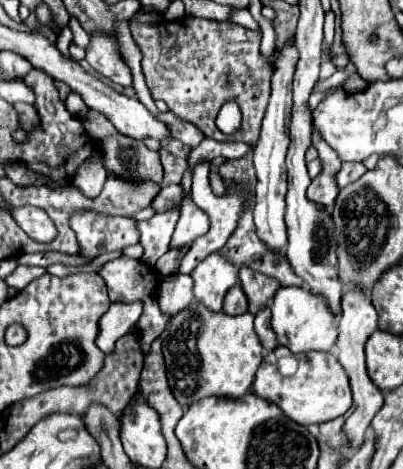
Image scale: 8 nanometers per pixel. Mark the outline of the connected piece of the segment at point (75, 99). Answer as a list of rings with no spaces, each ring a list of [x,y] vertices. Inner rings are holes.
[[[71,91],[71,93],[67,95],[65,105],[67,105],[67,109],[69,109],[73,115],[77,115],[77,117],[85,117],[85,115],[87,115],[87,111],[89,111],[89,107],[83,103],[81,95],[79,95],[79,93],[75,93],[75,91]]]

